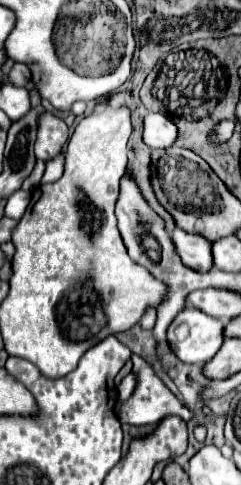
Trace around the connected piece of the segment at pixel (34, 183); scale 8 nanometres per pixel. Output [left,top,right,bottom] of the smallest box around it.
[22,161,44,191]

